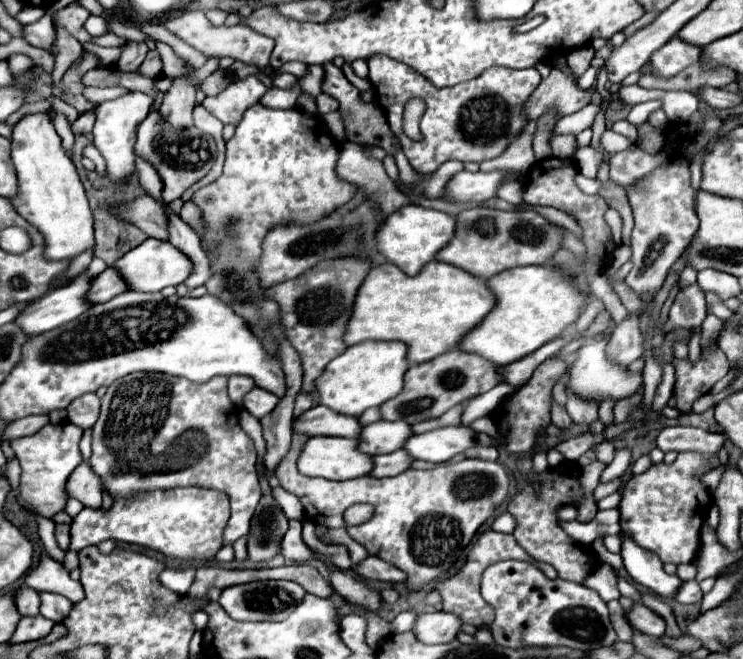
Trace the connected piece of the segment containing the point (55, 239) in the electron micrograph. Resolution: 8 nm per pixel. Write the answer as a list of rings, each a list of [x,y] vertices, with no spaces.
[[[47,112],[27,114],[13,126],[11,158],[17,168],[19,196],[13,202],[17,212],[35,224],[45,236],[45,256],[49,260],[75,258],[95,244],[91,210],[79,174],[61,146],[61,138]]]

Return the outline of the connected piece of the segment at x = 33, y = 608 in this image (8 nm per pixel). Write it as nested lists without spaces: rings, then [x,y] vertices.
[[[19,588],[15,592],[15,600],[17,600],[17,610],[21,612],[21,616],[37,616],[39,614],[39,606],[41,606],[41,598],[33,588]]]

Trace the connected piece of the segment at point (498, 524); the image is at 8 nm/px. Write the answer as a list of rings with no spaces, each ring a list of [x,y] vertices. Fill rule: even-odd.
[[[503,512],[503,514],[499,514],[499,516],[495,518],[495,522],[491,524],[491,528],[493,528],[495,532],[513,532],[513,528],[515,528],[515,520],[513,520],[511,514]]]

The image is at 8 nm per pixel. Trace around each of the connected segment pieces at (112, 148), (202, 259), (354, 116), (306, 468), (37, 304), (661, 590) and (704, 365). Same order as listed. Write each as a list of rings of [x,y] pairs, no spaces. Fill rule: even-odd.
[[[127,92],[111,102],[103,102],[95,108],[97,122],[93,128],[93,144],[101,152],[107,162],[107,172],[115,184],[125,184],[135,170],[135,140],[137,140],[137,126],[147,118],[153,108],[155,98],[145,92]]]
[[[167,208],[169,216],[171,216],[171,244],[181,250],[191,262],[193,262],[193,272],[189,274],[189,278],[185,280],[187,288],[197,288],[207,280],[207,254],[201,248],[201,240],[197,236],[197,232],[185,224],[177,214],[173,214],[171,208]]]
[[[325,62],[325,82],[323,82],[323,92],[327,92],[329,96],[339,100],[339,108],[345,112],[345,120],[347,120],[347,138],[351,142],[361,142],[361,144],[371,144],[371,146],[379,146],[383,148],[389,156],[395,156],[397,150],[401,148],[397,136],[391,132],[389,122],[385,118],[385,114],[373,104],[373,102],[363,102],[359,98],[359,90],[345,78],[343,70],[337,68],[333,62]]]
[[[309,438],[297,460],[299,472],[305,476],[321,476],[327,480],[351,480],[371,472],[371,456],[357,452],[357,440],[351,438]]]
[[[93,258],[93,262],[89,264],[89,268],[87,268],[83,274],[79,274],[71,284],[67,284],[67,286],[63,286],[63,288],[55,288],[55,290],[51,290],[47,296],[41,296],[39,300],[31,302],[27,308],[23,308],[23,310],[19,312],[19,316],[17,316],[13,322],[15,322],[27,336],[37,336],[37,334],[49,332],[49,330],[53,330],[53,328],[59,328],[59,326],[63,326],[63,324],[75,320],[79,314],[83,314],[83,312],[89,308],[89,304],[85,302],[85,294],[87,294],[87,288],[89,288],[91,278],[97,276],[99,272],[103,272],[105,268],[107,268],[107,264],[105,264],[101,258]]]
[[[621,532],[623,536],[623,546],[621,546],[621,558],[625,564],[625,570],[629,574],[629,578],[647,588],[649,592],[663,596],[663,598],[673,598],[679,588],[683,586],[683,580],[677,574],[667,574],[663,570],[661,560],[653,554],[647,552],[643,548],[639,548],[633,540],[629,540],[629,536],[625,532]]]
[[[715,346],[699,356],[693,364],[689,360],[673,360],[675,366],[675,388],[673,398],[679,412],[691,412],[691,404],[709,392],[709,388],[727,374],[727,358]]]

